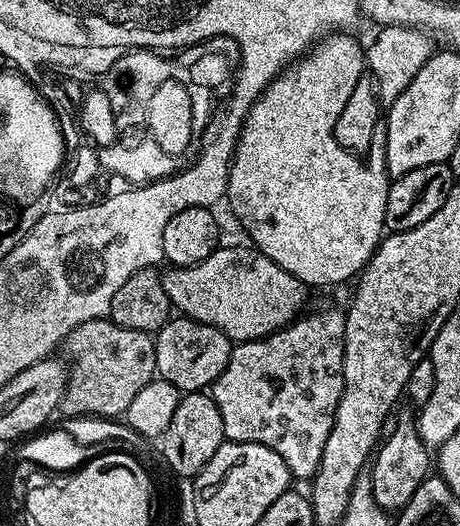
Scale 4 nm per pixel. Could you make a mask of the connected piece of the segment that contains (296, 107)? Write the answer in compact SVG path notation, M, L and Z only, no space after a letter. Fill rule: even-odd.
M329 32L320 40L313 43L311 49L304 56L295 62L289 63L280 74L274 78L273 83L261 93L253 102L248 114L244 115L241 123L241 134L237 137L237 147L233 153L233 162L229 165L229 189L227 191L227 203L233 209L233 214L237 217L237 222L249 233L248 241L256 249L268 256L272 262L279 264L291 276L295 276L299 281L304 282L306 287L313 286L337 286L340 282L356 279L365 265L369 262L378 246L381 245L383 235L386 233L385 213L387 212L387 192L389 191L390 179L369 178L369 170L361 163L362 159L358 155L350 154L342 148L335 140L335 120L339 120L339 112L343 112L343 107L347 100L351 100L351 92L355 92L355 84L359 76L366 73L365 50L349 32Z

